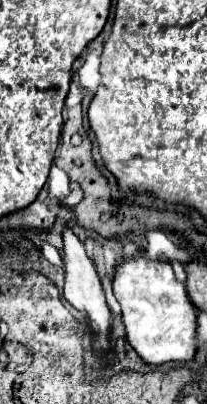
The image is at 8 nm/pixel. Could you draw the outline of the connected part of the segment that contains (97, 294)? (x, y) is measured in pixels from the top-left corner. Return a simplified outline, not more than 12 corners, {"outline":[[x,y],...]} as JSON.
{"outline":[[63,229],[63,297],[79,309],[97,351],[107,349],[111,311],[85,245]]}

